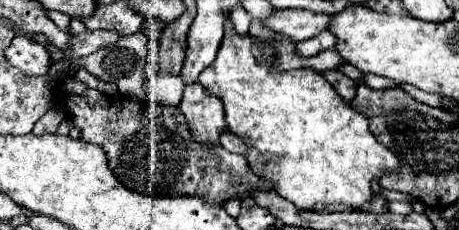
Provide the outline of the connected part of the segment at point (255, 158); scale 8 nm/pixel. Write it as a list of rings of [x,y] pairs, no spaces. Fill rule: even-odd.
[[[225,21],[225,39],[217,51],[217,59],[201,73],[203,87],[221,97],[225,105],[225,121],[231,133],[239,135],[247,145],[245,159],[257,175],[265,175],[275,187],[275,191],[289,199],[299,211],[313,211],[317,203],[335,205],[343,203],[345,207],[363,211],[365,205],[373,199],[371,183],[387,173],[399,171],[399,159],[383,145],[377,143],[369,131],[369,119],[361,115],[355,107],[345,103],[337,91],[313,69],[297,69],[273,73],[267,67],[259,65],[251,53],[255,41],[249,35],[241,37],[233,31],[231,21]]]

